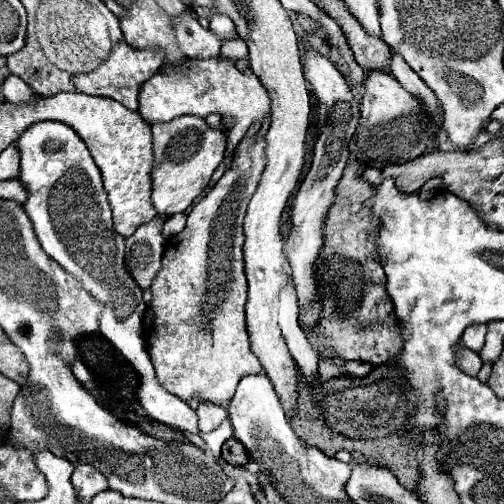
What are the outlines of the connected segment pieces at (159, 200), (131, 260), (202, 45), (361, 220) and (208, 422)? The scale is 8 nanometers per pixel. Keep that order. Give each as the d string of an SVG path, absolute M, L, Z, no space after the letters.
M179 116L171 122L153 124L153 206L159 214L171 216L185 212L193 200L201 194L203 186L209 184L215 168L223 162L225 134L211 128L199 116Z
M155 216L151 222L141 224L135 234L125 241L127 268L143 290L149 288L161 268L161 258L165 250L165 236L161 232L163 222L165 216Z
M195 16L179 22L175 26L175 34L179 48L191 60L217 56L221 50L221 40L209 28L203 28Z
M349 160L335 188L335 202L321 228L323 248L319 250L319 262L315 264L321 318L317 322L317 330L303 330L319 358L327 358L331 354L331 358L363 360L379 366L401 350L403 340L399 336L397 318L393 316L391 298L385 290L387 276L379 264L373 244L377 220L371 212L363 210L363 202L373 196L373 188L361 176L363 166Z
M201 402L199 408L197 408L197 416L199 416L199 430L211 432L229 416L229 412L223 406Z

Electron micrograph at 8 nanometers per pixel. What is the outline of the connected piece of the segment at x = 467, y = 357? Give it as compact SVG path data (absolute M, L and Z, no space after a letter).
M461 346L461 352L459 352L459 368L469 374L469 376L477 376L479 370L483 366L483 360L479 358L477 352L471 352L469 348Z

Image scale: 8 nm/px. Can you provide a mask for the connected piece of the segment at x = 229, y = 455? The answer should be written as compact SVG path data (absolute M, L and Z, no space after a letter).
M229 438L223 446L223 460L227 460L233 466L245 466L249 462L249 454L243 448L243 444L239 444L239 440Z

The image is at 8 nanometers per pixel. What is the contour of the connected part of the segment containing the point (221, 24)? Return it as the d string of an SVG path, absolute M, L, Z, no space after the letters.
M211 14L211 30L221 38L221 40L233 40L239 38L235 32L235 22L225 14Z

